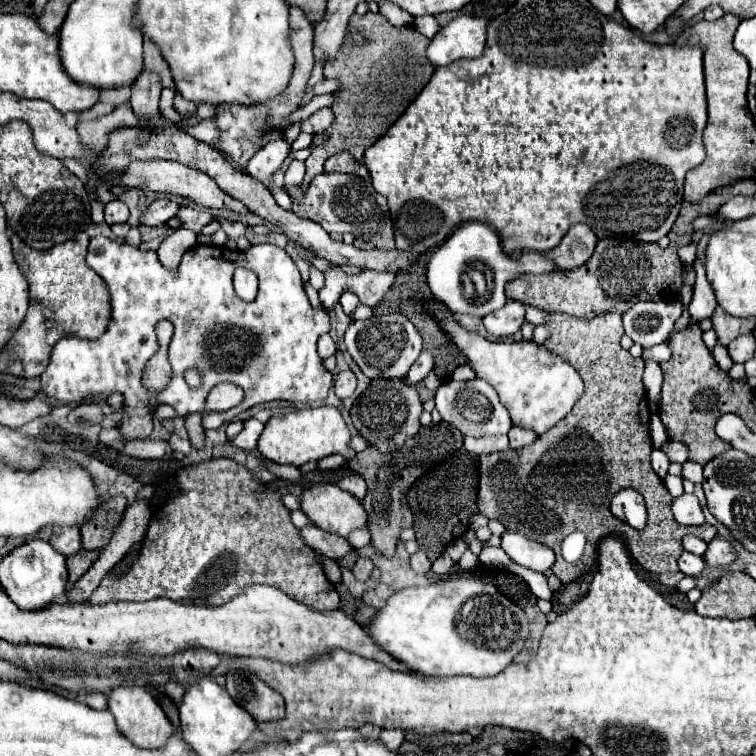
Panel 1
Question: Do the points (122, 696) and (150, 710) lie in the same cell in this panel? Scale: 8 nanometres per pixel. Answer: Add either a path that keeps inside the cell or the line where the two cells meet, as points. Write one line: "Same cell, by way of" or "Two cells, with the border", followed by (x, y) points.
Same cell, by way of (134, 707)

